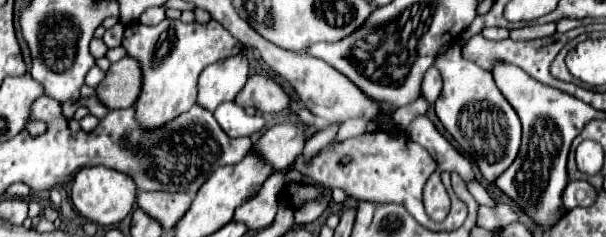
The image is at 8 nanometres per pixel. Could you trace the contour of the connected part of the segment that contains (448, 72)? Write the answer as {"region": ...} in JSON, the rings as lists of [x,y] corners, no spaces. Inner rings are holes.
{"region":[[[460,46],[444,48],[434,66],[440,70],[444,88],[436,100],[436,114],[448,134],[460,144],[460,148],[478,164],[482,176],[494,182],[516,158],[520,148],[520,120],[508,100],[502,96],[492,80],[492,74],[470,60],[464,60]]]}

